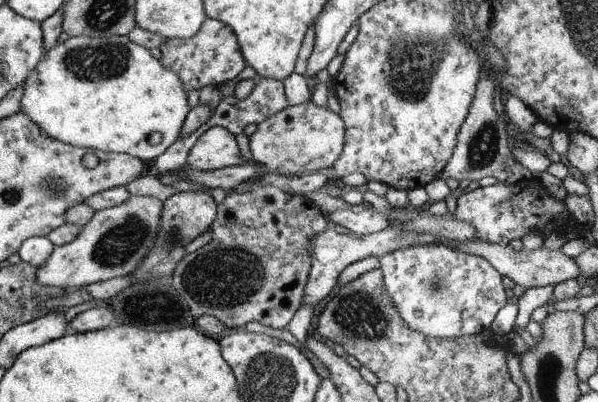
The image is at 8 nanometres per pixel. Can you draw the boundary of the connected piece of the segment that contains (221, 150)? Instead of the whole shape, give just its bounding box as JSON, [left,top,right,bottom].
[185,125,243,171]

